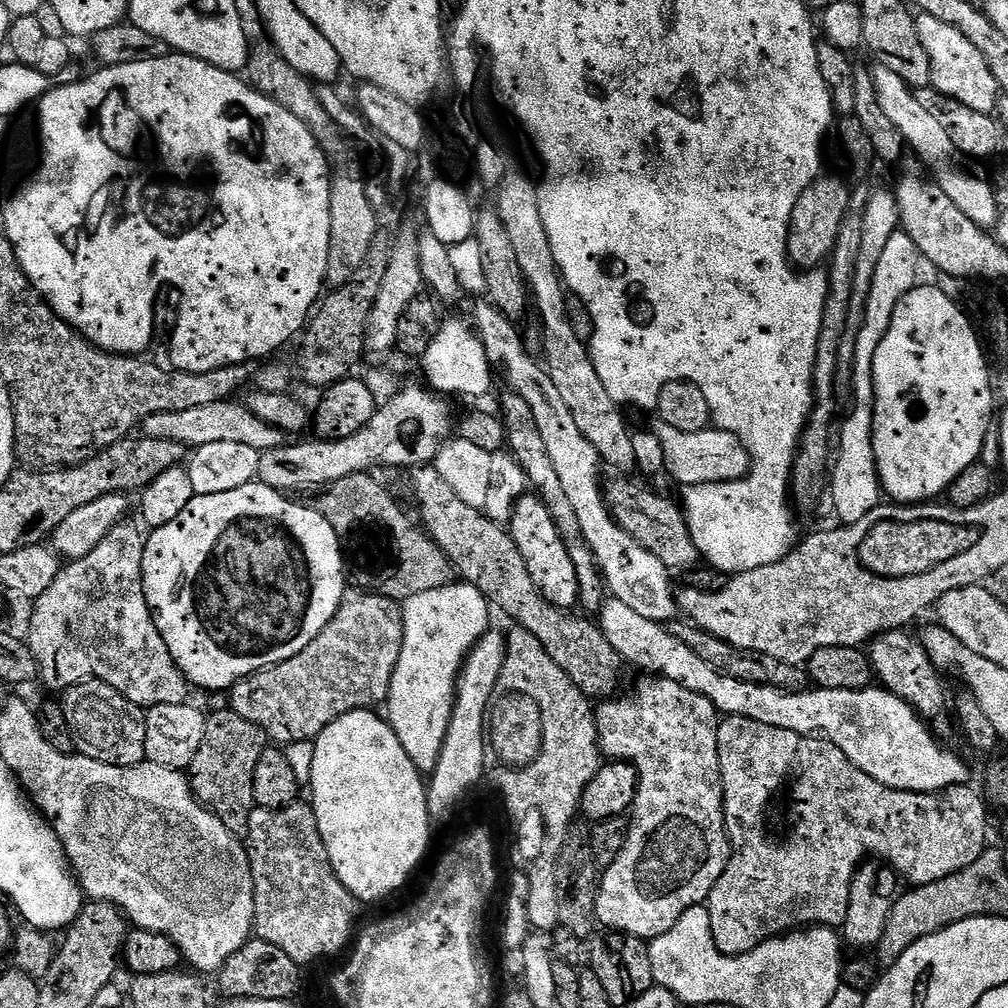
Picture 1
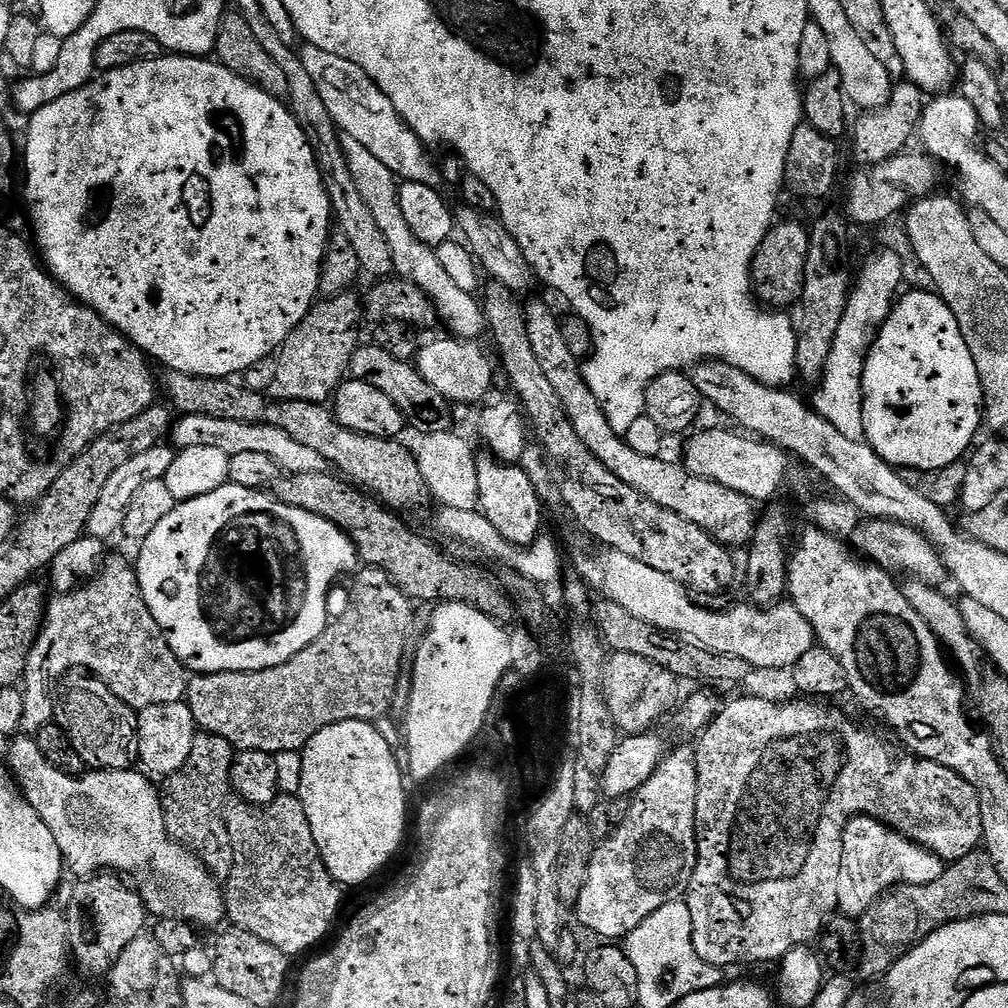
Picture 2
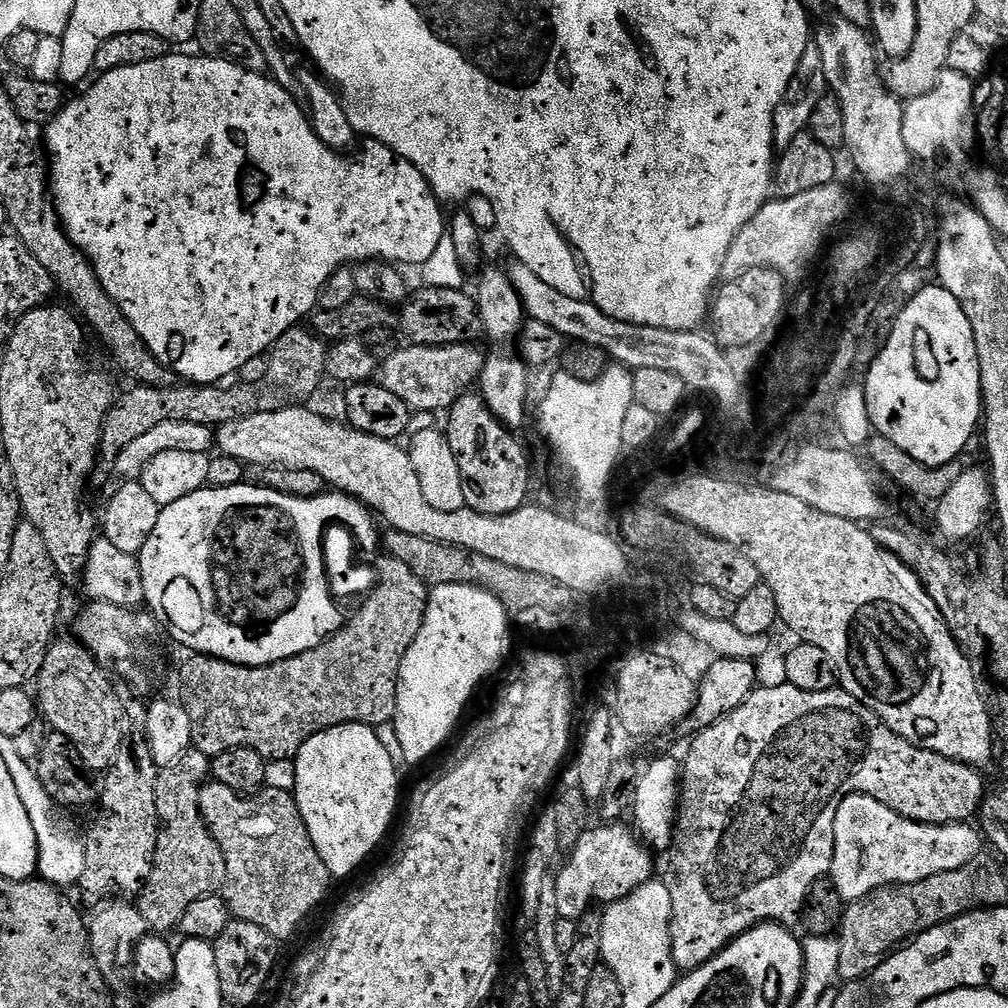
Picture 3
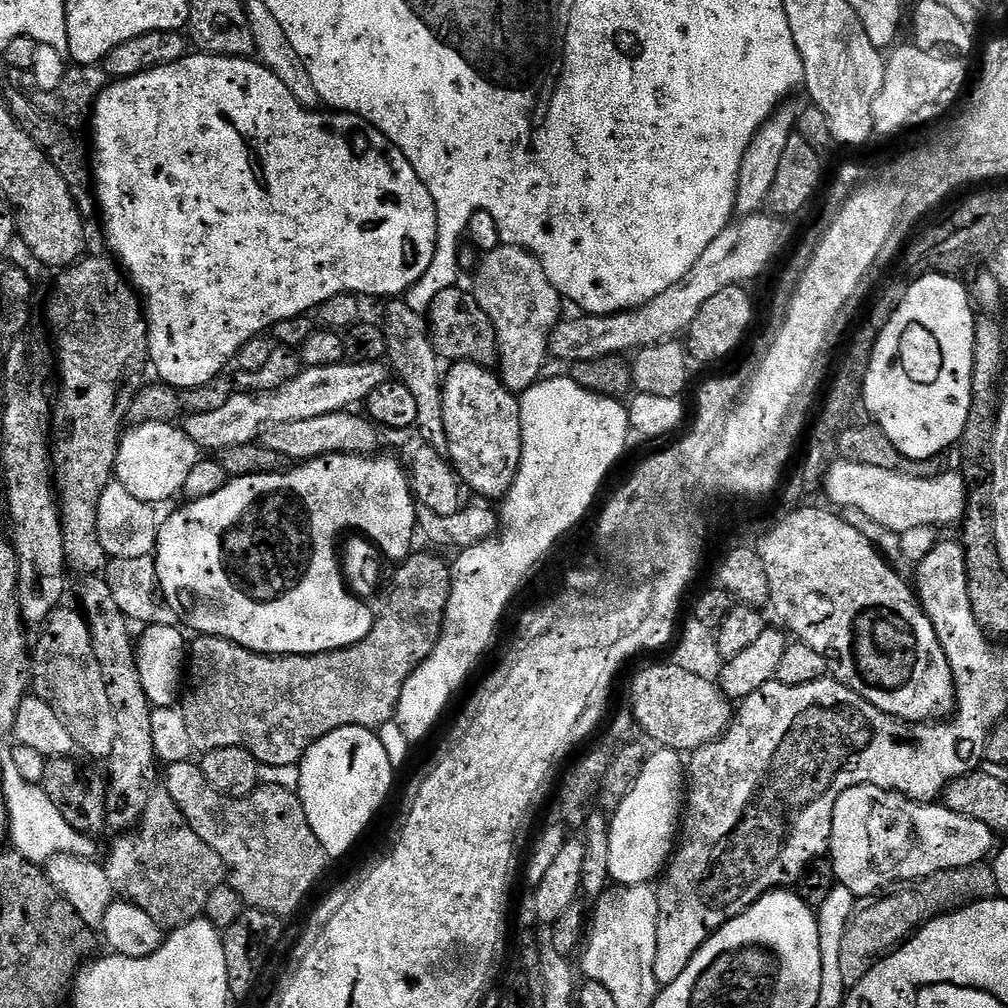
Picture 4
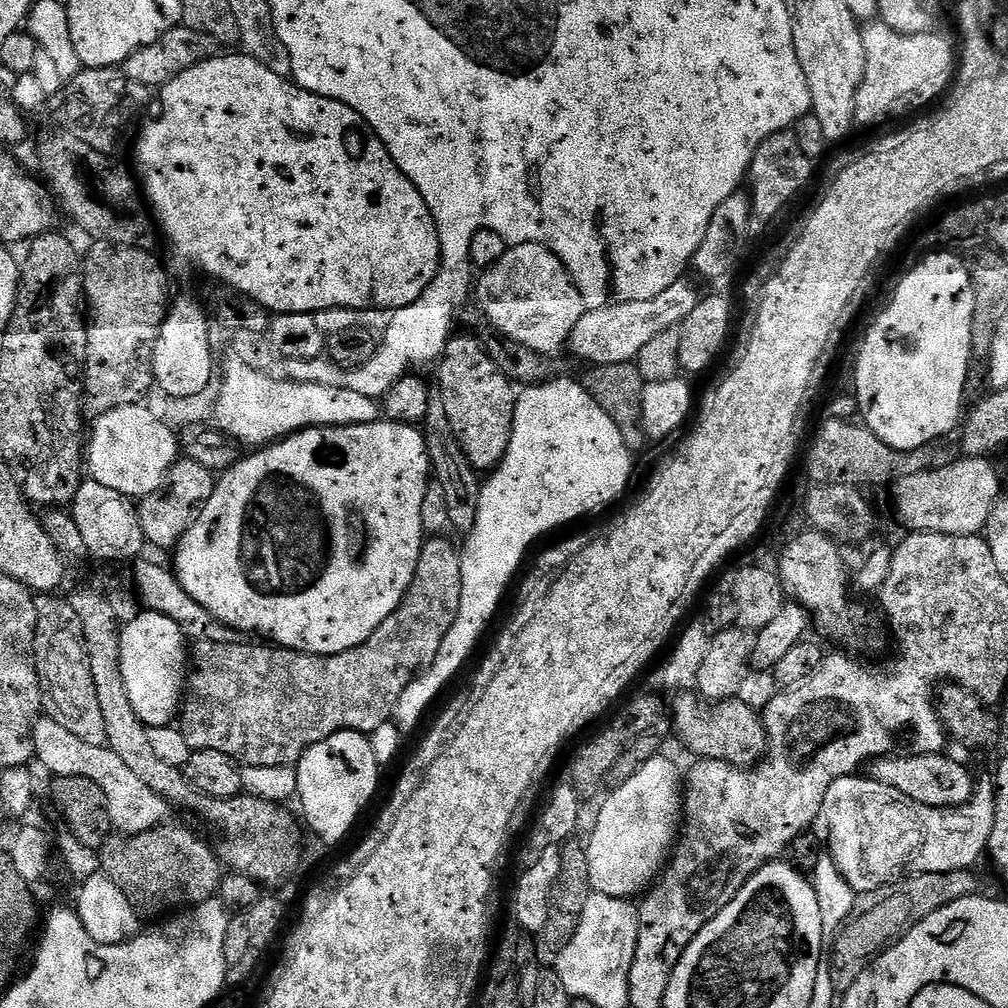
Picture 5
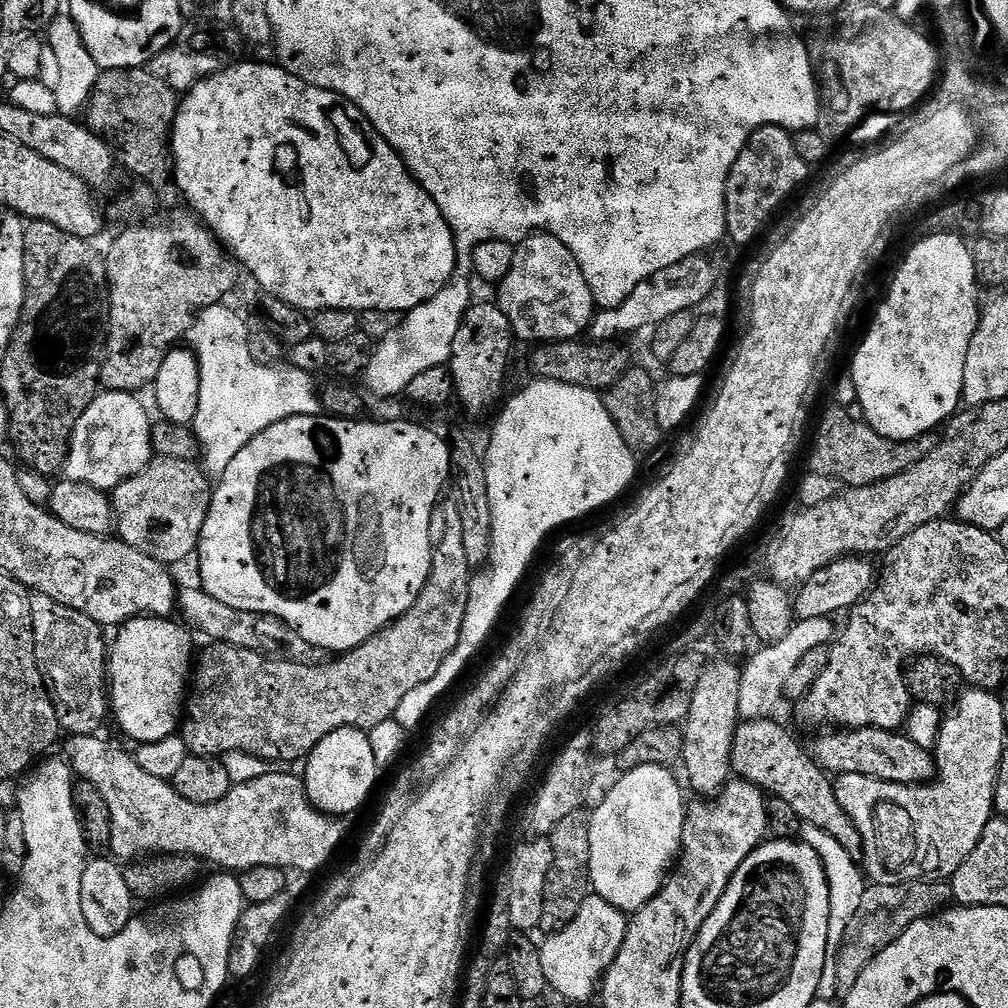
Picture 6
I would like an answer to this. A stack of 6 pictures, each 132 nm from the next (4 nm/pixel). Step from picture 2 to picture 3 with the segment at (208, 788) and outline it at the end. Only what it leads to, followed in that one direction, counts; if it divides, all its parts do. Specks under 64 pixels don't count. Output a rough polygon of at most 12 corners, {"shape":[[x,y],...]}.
{"shape":[[210,757],[158,774],[158,846],[138,897],[153,933],[219,893],[226,858],[200,809]]}

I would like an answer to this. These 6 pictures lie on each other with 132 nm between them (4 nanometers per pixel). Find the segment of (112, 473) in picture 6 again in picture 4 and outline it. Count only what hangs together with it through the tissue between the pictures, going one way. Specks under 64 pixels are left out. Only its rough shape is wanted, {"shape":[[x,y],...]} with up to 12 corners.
{"shape":[[163,420],[120,438],[115,483],[160,506],[202,449]]}

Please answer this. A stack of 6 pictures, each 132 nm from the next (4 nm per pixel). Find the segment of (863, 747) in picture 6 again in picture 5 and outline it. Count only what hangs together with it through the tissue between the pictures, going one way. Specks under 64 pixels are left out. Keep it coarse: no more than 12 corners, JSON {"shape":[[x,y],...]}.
{"shape":[[939,752],[881,756],[871,779],[922,806],[971,798],[969,765]]}

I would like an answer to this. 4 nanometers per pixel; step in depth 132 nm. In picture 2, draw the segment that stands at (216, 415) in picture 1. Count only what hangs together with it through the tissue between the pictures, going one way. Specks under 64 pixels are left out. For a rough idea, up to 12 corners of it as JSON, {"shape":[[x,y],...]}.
{"shape":[[181,415],[177,449],[270,454],[288,474],[329,471],[322,454],[265,424]]}

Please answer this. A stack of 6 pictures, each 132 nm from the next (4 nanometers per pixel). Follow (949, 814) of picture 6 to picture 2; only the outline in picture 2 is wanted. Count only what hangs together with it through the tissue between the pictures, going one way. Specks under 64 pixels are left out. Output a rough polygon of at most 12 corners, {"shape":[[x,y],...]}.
{"shape":[[869,816],[844,831],[838,912],[859,918],[945,861]]}

